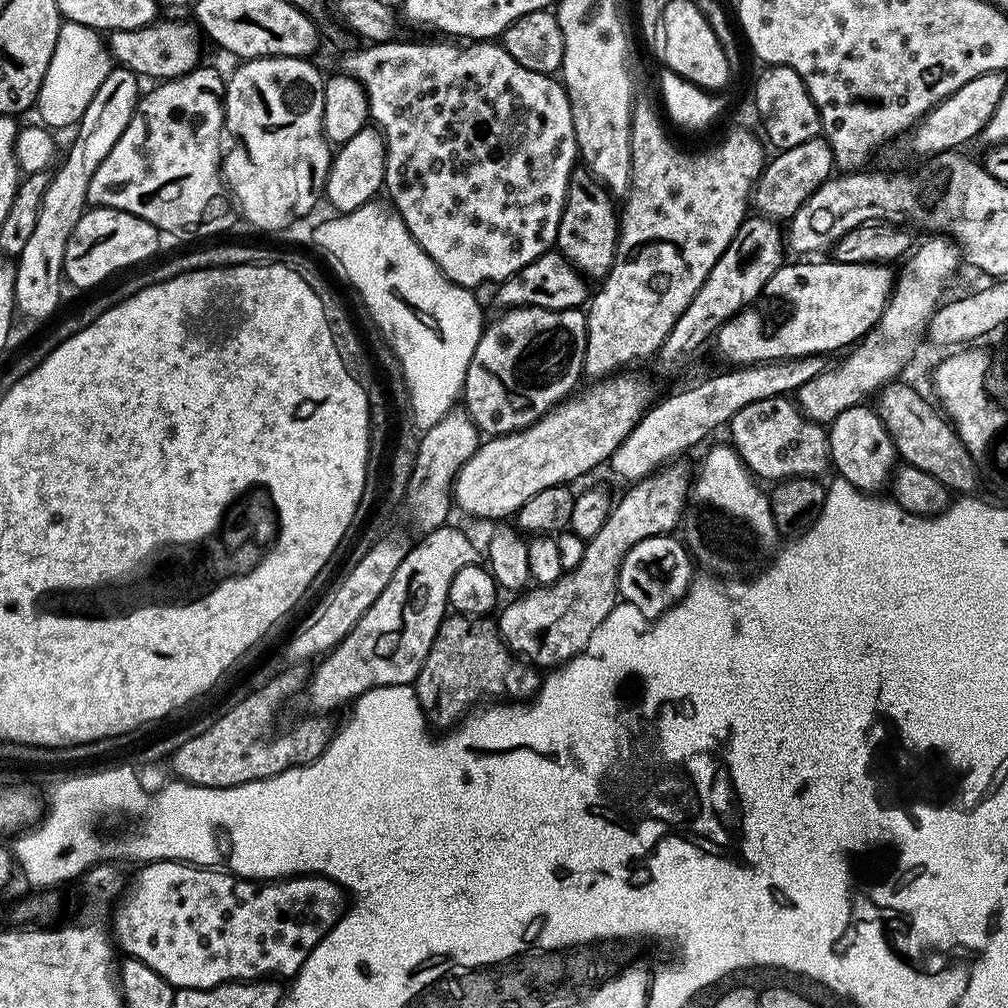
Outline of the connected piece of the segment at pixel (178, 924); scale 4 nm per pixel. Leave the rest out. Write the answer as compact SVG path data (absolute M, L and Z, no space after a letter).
M154 860L143 865L144 868L140 873L137 874L136 877L132 880L132 885L129 886L128 889L125 887L123 889L124 897L120 900L120 905L116 908L116 913L112 916L112 924L110 920L110 928L114 933L115 943L118 945L119 951L120 948L133 960L140 960L146 966L150 966L150 970L154 970L159 976L162 978L166 978L166 982L170 982L172 987L179 990L182 988L213 988L214 986L218 986L219 984L230 984L233 982L255 982L261 978L281 978L280 976L288 976L287 978L295 977L296 973L299 972L300 967L306 962L306 958L309 954L314 950L314 946L317 944L319 940L322 939L325 934L332 929L333 926L337 924L340 920L341 916L344 915L346 911L346 893L343 888L340 887L339 884L335 884L332 880L328 880L325 876L293 876L291 878L285 878L283 880L277 880L275 882L257 882L254 880L246 880L242 876L234 876L231 872L227 870L217 870L214 868L197 868L194 864L186 864L178 860Z

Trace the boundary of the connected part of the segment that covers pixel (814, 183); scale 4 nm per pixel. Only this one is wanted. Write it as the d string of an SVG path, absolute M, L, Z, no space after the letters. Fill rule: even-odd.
M823 135L810 138L798 146L790 146L789 148L777 151L775 155L776 157L773 160L771 157L765 163L764 172L756 179L756 186L752 190L751 203L759 215L771 217L777 222L784 222L800 209L802 202L806 202L806 198L810 198L810 194L814 194L814 190L818 190L818 186L822 186L833 175L834 161L832 159L830 146Z

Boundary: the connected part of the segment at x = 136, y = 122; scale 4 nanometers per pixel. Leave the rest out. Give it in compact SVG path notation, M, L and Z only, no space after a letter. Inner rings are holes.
M197 66L195 70L189 72L186 76L180 76L176 80L166 80L152 86L152 89L145 91L141 95L140 101L136 103L134 114L130 118L130 126L122 130L122 138L114 142L114 150L102 158L102 166L94 170L94 178L90 178L88 187L88 204L97 208L113 208L134 214L146 222L150 222L161 233L167 232L201 232L202 235L208 236L211 232L216 232L219 228L228 228L232 220L228 217L229 197L226 195L226 185L222 179L222 137L224 136L224 105L222 97L226 87L225 77L219 76L212 68Z

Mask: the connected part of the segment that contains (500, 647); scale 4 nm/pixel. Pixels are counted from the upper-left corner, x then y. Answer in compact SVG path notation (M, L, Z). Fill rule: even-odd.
M449 615L440 620L434 646L430 646L430 654L426 654L426 662L422 662L422 670L414 685L429 725L436 730L451 729L464 719L469 709L489 698L503 698L508 702L531 701L540 688L541 673L507 648L499 627L488 618Z

